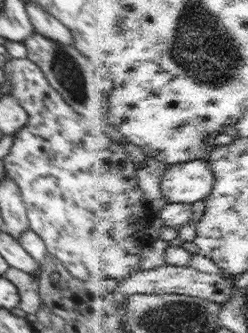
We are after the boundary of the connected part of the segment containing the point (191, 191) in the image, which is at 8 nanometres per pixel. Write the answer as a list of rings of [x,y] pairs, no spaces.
[[[206,158],[168,166],[160,184],[168,202],[197,203],[216,189],[217,176]]]

